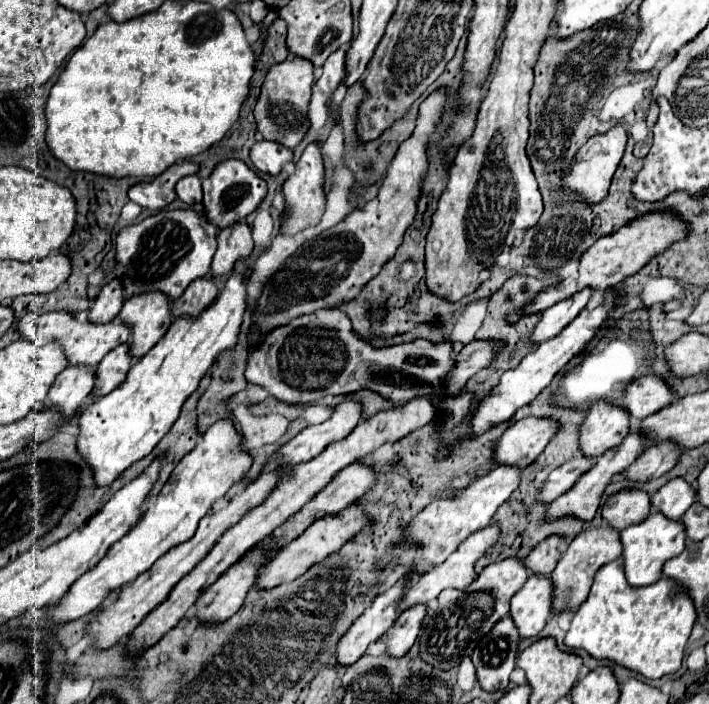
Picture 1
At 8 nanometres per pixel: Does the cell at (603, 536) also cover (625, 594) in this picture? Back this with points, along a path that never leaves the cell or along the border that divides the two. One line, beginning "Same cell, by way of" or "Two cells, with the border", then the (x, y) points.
Two cells, with the border (575, 611), (588, 598), (597, 570), (600, 570), (601, 566), (622, 557)

